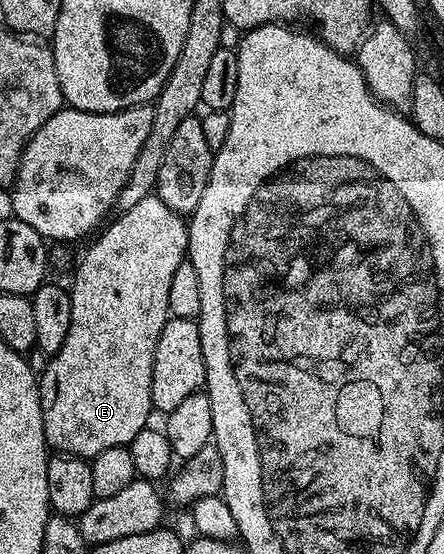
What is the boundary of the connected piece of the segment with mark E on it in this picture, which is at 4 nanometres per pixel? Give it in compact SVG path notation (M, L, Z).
M156 194L140 198L140 202L136 202L136 206L132 206L132 210L115 215L101 229L101 232L102 237L83 254L82 261L79 262L78 269L74 272L74 285L69 285L68 288L72 302L72 322L68 326L68 338L64 338L64 346L60 346L56 355L49 357L46 369L40 373L38 382L47 445L55 453L83 458L92 458L112 446L130 445L132 438L136 438L136 434L140 434L140 430L151 423L152 366L156 354L156 342L164 330L166 321L171 319L170 307L168 306L168 289L172 283L172 274L176 274L176 266L180 266L180 262L187 259L190 246L190 229L183 213L164 206L164 202Z

